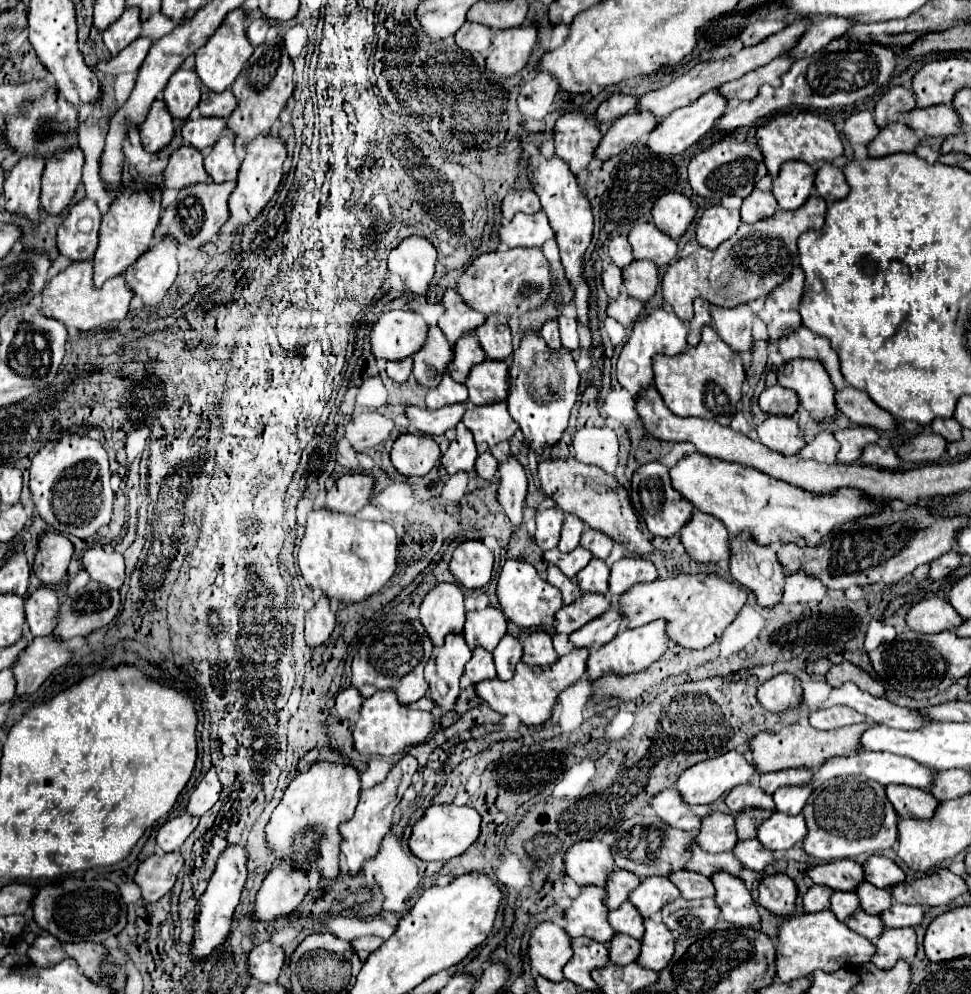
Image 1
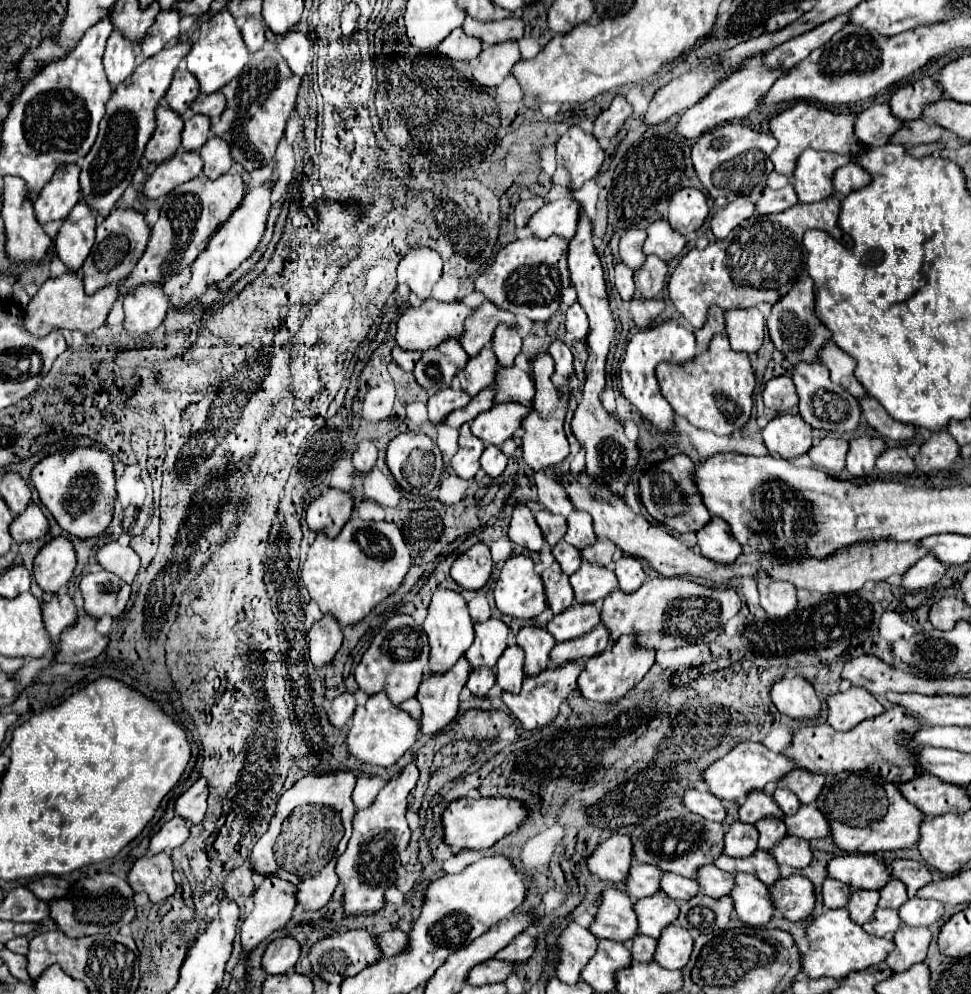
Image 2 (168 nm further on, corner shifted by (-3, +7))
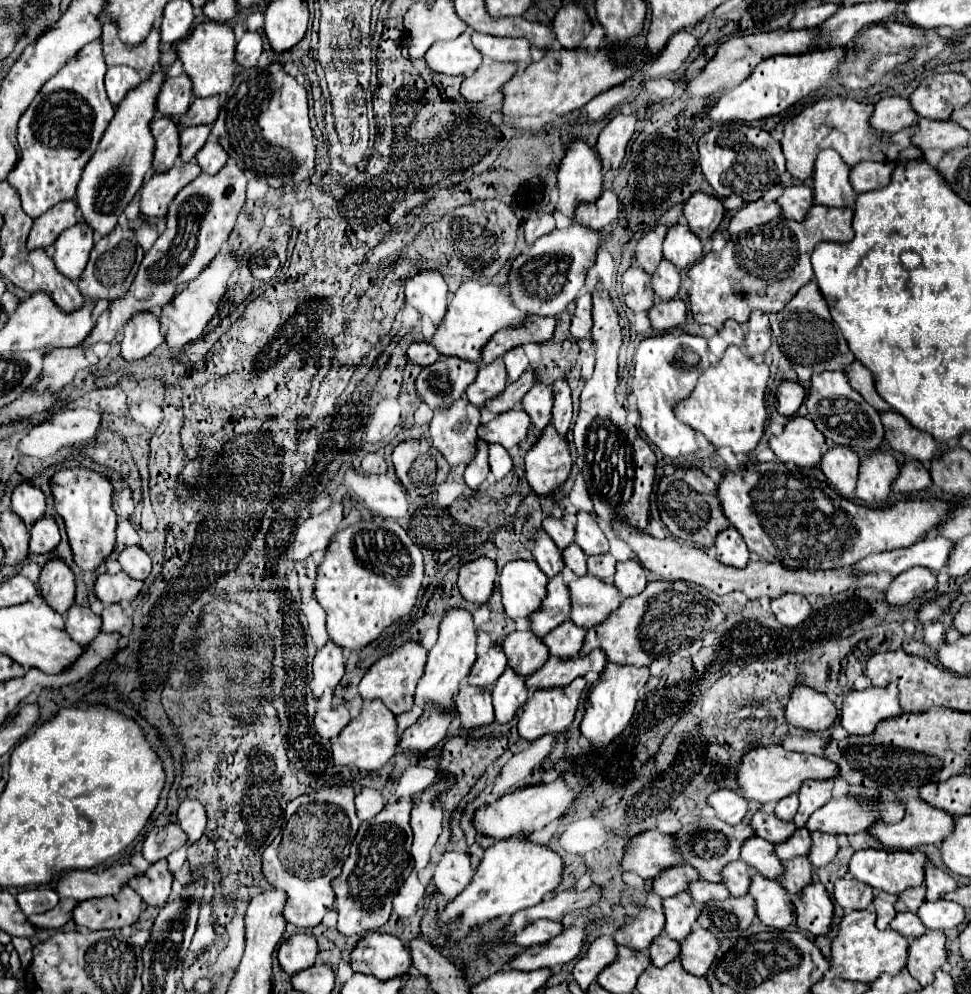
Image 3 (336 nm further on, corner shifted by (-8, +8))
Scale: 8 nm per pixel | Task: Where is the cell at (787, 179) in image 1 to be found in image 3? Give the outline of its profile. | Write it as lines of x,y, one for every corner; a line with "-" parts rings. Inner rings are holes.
822,150
814,164
814,200
824,206
854,206
856,194
848,182
848,164
836,150

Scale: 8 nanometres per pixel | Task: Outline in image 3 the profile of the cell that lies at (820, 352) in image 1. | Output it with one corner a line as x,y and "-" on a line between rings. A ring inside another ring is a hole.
858,360
852,362
852,366
848,366
844,370
844,374
848,376
848,382
850,386
860,392
864,396
864,400
870,404
870,406
876,406
876,410
892,410
878,394
876,394
876,388
874,388
874,382
872,382
872,374
866,366
862,366

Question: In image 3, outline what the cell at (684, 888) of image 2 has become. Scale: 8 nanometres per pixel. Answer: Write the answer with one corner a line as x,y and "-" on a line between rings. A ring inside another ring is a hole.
698,880
698,882
690,882
688,886
688,894
694,898
694,902
698,904
704,904
708,900
724,900
728,898
728,890
722,886
722,884
714,884
714,882
704,882
704,880

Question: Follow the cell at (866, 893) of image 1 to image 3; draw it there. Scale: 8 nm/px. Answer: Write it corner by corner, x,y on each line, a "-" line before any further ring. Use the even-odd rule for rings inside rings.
924,886
904,890
896,900
896,912
916,912
924,902

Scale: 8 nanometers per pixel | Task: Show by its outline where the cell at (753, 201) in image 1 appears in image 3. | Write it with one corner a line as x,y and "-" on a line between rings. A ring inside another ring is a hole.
788,186
784,188
784,194
776,200
782,208
782,216
792,220
804,220
808,208
812,202
812,190
808,186

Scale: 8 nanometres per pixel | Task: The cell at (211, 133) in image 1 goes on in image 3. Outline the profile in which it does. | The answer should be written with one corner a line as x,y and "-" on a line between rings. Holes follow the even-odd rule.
192,126
192,128
184,128
180,132
180,158
184,162
190,162
198,150
206,144
210,136
210,126

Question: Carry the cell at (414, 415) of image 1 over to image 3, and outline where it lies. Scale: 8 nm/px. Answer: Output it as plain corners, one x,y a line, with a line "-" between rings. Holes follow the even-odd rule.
528,368
522,378
518,378
512,384
506,386
506,390
494,398
490,398
486,404
484,404
484,410
486,412
492,412
492,414
500,414
500,412
506,412
506,410
512,410
520,404
520,398
532,388
532,384
536,382
536,374
532,368

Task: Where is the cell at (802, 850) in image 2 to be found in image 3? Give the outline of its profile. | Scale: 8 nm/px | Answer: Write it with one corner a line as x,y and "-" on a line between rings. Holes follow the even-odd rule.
812,832
812,848
808,852
808,860
812,862
812,866
816,868
826,866
836,856
836,852
838,852
838,844
834,834

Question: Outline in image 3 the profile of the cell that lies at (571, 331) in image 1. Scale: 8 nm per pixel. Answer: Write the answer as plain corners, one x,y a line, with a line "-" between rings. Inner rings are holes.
586,294
576,300
576,312
572,316
570,332
574,338
582,340
582,338
588,338
590,330
592,330
592,300
590,300
590,294

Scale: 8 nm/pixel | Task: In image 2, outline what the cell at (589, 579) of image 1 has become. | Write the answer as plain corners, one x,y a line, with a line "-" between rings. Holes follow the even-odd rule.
587,561
569,577
569,583
575,591
575,601
581,605
603,601
611,591
619,589
615,573
609,567
591,565

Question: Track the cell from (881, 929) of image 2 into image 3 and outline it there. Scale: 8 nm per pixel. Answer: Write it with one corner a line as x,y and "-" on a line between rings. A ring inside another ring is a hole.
898,912
896,918
890,922
890,928
900,932
908,940
926,932
926,928
920,922
920,918
916,918
916,914
912,914
912,912

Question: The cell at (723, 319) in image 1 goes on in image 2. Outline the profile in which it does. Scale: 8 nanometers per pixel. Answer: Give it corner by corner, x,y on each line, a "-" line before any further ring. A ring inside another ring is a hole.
757,307
731,309
725,313
727,337
735,351
755,353
763,343
765,319

